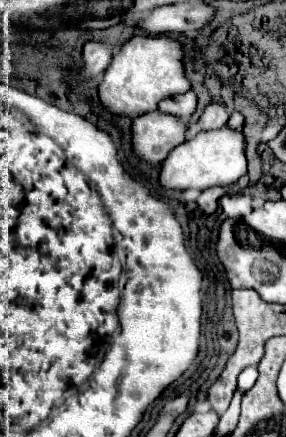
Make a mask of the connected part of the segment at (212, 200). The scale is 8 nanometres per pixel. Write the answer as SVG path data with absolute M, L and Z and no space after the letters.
M208 188L208 190L204 190L200 196L198 196L198 200L196 200L196 204L198 204L198 210L202 212L202 214L212 214L216 208L218 208L218 198L220 196L224 196L226 194L226 188Z

